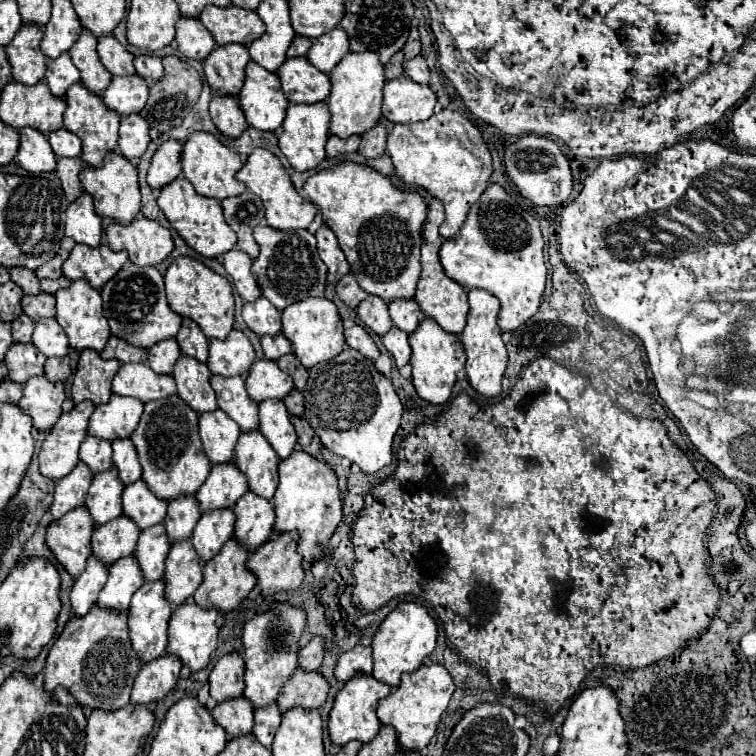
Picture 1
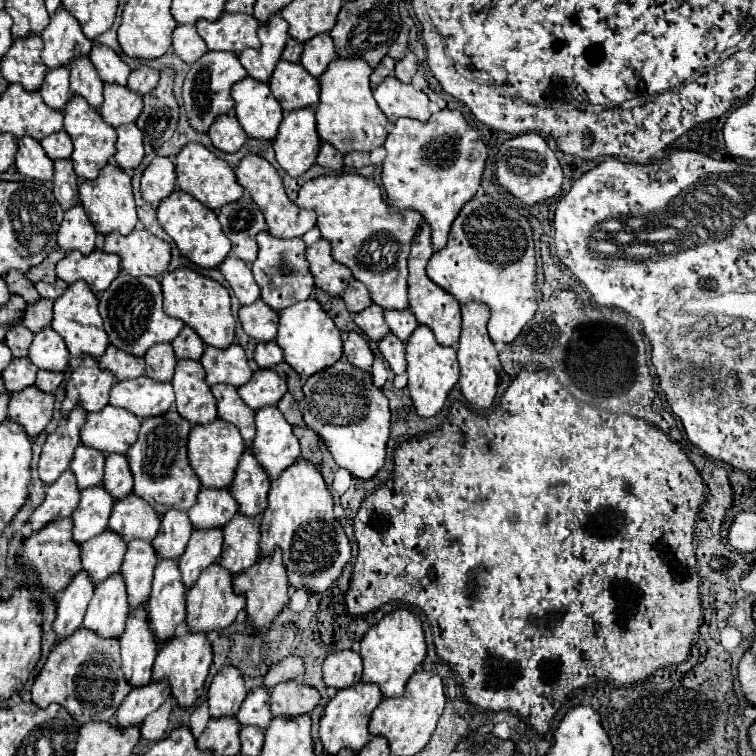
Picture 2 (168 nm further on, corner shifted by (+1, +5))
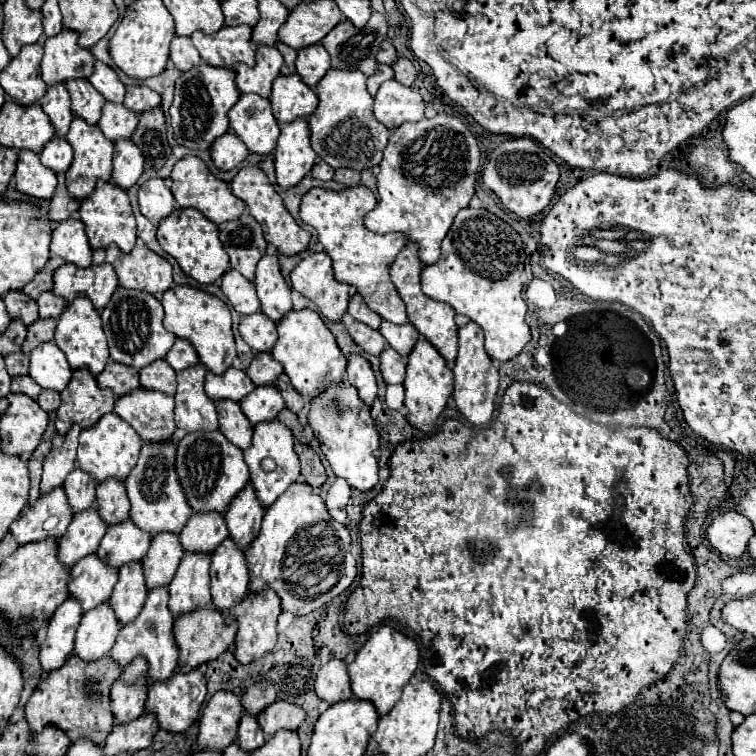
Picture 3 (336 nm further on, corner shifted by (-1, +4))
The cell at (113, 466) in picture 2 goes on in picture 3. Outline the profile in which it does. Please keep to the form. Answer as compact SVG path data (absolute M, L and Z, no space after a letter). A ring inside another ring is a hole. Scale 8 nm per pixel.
M105 481L97 487L97 513L105 525L117 525L129 519L129 499L121 481Z

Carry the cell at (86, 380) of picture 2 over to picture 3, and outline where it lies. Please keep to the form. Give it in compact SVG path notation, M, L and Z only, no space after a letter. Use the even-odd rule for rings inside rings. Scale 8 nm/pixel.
M77 369L73 371L71 383L61 393L55 431L63 437L73 423L81 425L81 429L89 429L99 421L99 417L113 411L113 405L113 391L101 389L89 369Z

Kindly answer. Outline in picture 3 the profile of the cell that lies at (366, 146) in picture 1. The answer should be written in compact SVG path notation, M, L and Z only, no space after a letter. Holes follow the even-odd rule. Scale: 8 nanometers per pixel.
M337 169L333 179L335 179L337 183L345 185L345 187L355 187L355 185L359 185L361 173L359 173L359 171L355 171L355 169Z

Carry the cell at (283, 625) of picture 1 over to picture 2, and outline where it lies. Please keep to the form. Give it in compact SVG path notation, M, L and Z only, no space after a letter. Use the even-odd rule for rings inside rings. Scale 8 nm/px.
M255 688L247 694L247 698L241 704L241 710L237 712L237 720L243 726L257 724L261 728L267 728L271 722L271 710L269 710L269 690L267 688Z

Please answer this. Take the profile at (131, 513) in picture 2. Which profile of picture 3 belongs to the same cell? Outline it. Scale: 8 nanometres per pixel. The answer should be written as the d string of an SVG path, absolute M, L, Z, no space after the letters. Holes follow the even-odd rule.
M131 519L107 527L105 537L97 549L97 557L107 565L119 569L129 561L141 561L149 549L151 535L133 525Z

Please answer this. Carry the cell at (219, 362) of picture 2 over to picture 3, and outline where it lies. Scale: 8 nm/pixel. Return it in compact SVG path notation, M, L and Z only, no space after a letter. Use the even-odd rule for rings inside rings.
M227 369L227 373L223 375L213 375L207 373L207 381L205 381L205 393L209 395L209 399L213 401L221 401L221 399L231 399L231 401L241 401L243 397L247 397L251 391L255 389L253 381L247 377L245 371L241 369Z

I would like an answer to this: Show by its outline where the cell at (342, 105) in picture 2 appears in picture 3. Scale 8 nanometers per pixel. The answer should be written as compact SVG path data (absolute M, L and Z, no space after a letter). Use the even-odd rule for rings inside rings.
M329 69L329 73L315 87L319 105L309 117L311 145L313 151L333 169L349 167L365 171L377 167L383 159L389 131L373 115L373 97L367 93L365 81L367 77L363 77L363 73Z

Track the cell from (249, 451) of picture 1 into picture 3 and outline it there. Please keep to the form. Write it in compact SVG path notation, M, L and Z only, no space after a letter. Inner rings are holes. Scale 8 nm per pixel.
M247 483L247 487L231 501L231 505L225 511L225 525L229 529L229 539L233 539L239 549L249 549L253 539L257 537L261 529L265 509L257 501L253 487Z

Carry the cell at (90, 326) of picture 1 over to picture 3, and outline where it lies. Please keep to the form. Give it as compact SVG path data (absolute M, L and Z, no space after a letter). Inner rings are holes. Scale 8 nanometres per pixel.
M77 297L61 313L61 317L57 321L57 331L55 331L55 345L65 353L71 369L87 367L95 375L105 369L105 365L109 361L107 339L105 339L105 333L103 333L103 327L101 327L101 317L93 309L93 305L87 297Z

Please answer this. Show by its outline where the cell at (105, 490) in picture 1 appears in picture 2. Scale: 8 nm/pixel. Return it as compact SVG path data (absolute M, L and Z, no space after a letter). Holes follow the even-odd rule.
M103 484L95 488L85 488L81 492L81 502L73 512L73 538L83 544L85 540L101 534L107 528L107 516L111 514L115 500L103 492Z

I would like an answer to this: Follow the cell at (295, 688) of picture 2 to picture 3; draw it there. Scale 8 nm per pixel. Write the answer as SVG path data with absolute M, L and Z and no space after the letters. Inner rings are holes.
M277 701L273 705L269 705L259 717L259 727L263 729L265 737L273 737L273 733L281 731L281 729L291 729L295 731L305 719L305 711L299 709L297 705L285 703L285 701Z

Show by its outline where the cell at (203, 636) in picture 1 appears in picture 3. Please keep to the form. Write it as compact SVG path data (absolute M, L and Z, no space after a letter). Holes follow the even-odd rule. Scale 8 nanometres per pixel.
M193 669L191 673L173 673L171 679L163 681L163 683L155 683L149 687L149 695L145 701L145 711L153 713L159 729L169 731L169 733L183 733L187 731L199 717L199 709L201 703L207 695L207 687L205 687L205 677L201 675L199 669Z

